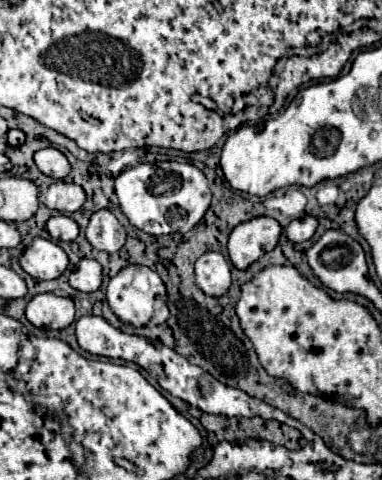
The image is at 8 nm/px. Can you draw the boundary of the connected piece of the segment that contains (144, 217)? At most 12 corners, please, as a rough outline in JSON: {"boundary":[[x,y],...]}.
{"boundary":[[138,163],[114,183],[128,221],[188,233],[210,207],[192,163]]}

